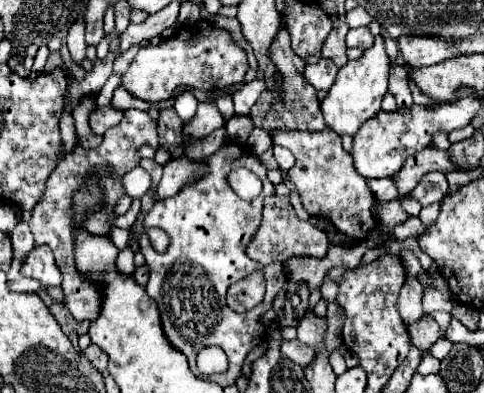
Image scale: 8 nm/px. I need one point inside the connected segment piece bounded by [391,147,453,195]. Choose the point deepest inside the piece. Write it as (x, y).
(405, 179)

